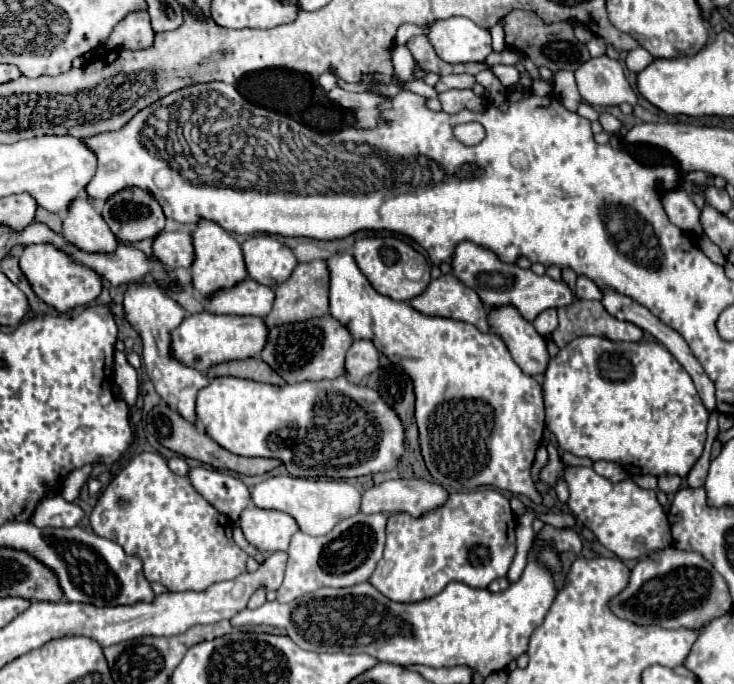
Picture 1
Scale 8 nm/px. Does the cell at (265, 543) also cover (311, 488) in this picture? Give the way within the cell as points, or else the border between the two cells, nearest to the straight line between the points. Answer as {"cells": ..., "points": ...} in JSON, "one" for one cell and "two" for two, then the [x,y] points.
{"cells":"two","points":[[251,503],[258,508],[286,512],[286,514],[289,514],[296,520],[300,531]]}

